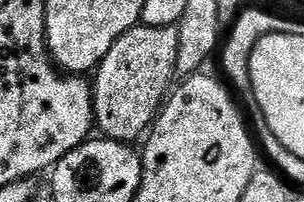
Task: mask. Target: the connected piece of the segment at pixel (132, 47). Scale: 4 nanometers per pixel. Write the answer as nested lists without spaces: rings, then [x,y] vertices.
[[[139,26],[123,34],[114,43],[112,50],[104,54],[92,76],[94,122],[103,137],[130,138],[128,136],[143,135],[142,116],[157,117],[172,91],[176,80],[176,58],[179,50],[177,27]]]

